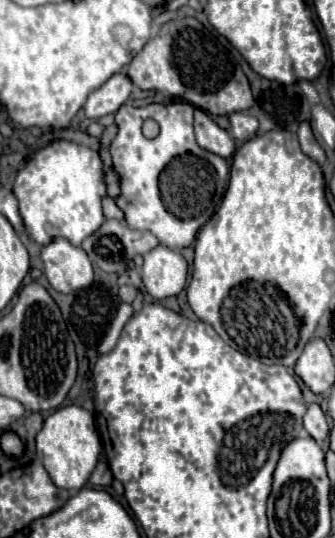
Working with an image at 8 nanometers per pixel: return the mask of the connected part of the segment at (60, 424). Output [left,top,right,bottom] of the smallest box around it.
[35,406,103,490]

